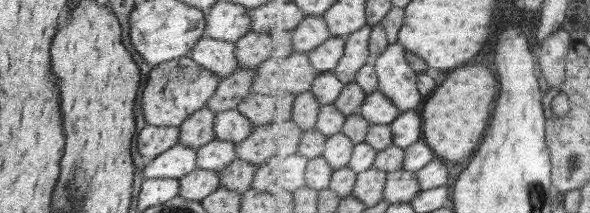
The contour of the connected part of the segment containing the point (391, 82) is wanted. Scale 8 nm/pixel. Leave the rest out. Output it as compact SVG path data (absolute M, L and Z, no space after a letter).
M393 43L378 59L374 60L381 80L381 92L384 92L403 112L422 109L428 98L419 88L420 72L412 66L408 58L408 48L405 44Z

